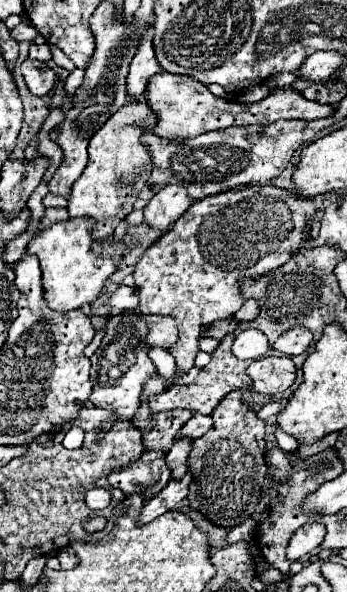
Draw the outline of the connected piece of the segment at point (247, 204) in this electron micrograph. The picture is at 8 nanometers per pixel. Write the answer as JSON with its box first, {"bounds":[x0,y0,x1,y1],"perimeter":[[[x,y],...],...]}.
{"bounds":[130,185,318,435],"perimeter":[[[246,185],[210,199],[194,201],[186,215],[152,243],[134,267],[136,289],[140,295],[140,313],[170,315],[178,323],[178,341],[166,351],[174,355],[176,375],[172,379],[152,375],[142,387],[140,409],[130,421],[146,435],[154,427],[154,411],[148,409],[150,395],[160,395],[174,385],[176,377],[188,373],[200,351],[200,329],[218,319],[230,319],[242,307],[240,281],[258,279],[276,271],[290,257],[308,251],[310,223],[318,207],[314,199],[304,199],[274,185]]]}

